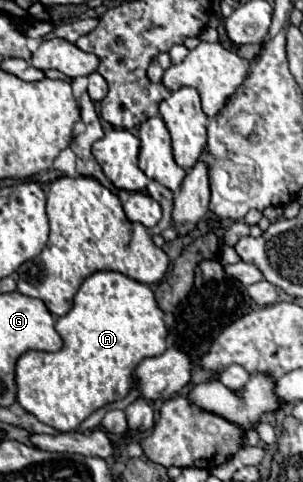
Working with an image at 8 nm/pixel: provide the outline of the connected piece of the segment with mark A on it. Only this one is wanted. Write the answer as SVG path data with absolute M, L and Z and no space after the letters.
M98 271L90 275L78 289L70 313L56 321L56 331L62 335L64 347L56 353L24 353L16 363L16 385L18 403L42 423L64 433L76 431L86 417L104 405L122 401L132 391L130 377L134 377L134 365L144 357L154 357L166 351L168 337L164 311L158 307L152 289L116 271Z

